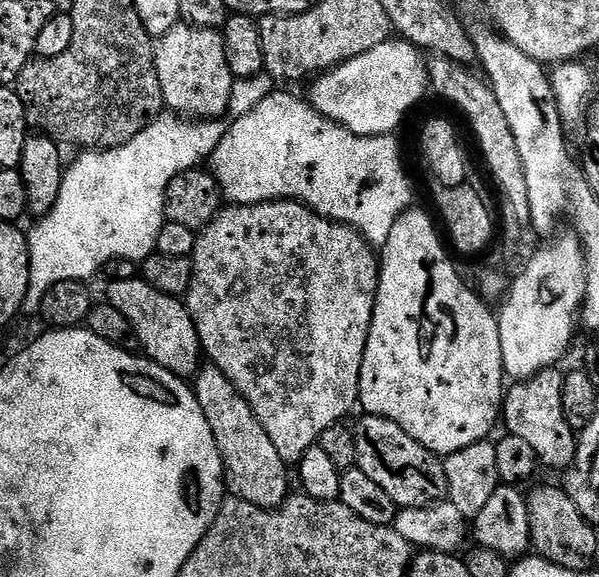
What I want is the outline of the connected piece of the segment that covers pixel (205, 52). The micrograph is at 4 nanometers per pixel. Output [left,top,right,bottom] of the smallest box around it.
[153,21,235,117]

